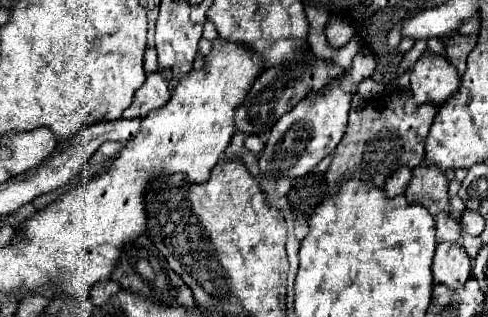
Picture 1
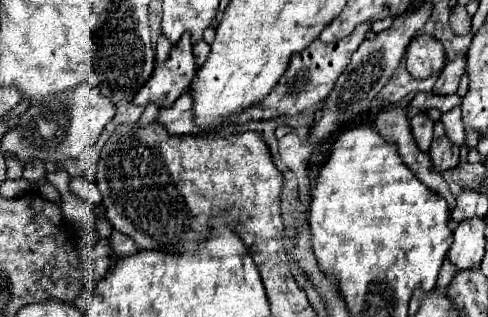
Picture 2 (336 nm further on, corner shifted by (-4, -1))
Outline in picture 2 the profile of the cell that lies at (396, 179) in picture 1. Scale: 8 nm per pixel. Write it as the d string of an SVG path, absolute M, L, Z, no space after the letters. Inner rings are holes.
M420 112L410 120L410 126L412 126L412 136L416 140L416 146L422 152L428 152L430 142L432 142L432 126L434 126L434 122L424 112Z

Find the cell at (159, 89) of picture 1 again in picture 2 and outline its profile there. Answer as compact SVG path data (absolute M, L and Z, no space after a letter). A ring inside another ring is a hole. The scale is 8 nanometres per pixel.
M184 34L180 42L170 50L170 58L154 68L150 80L134 96L134 106L172 106L186 92L194 74L196 62L192 56L190 34Z

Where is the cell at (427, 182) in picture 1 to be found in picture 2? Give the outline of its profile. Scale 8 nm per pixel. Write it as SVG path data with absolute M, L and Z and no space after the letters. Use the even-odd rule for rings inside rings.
M436 122L436 126L434 126L434 140L432 140L428 154L430 154L432 166L438 174L444 174L446 170L456 168L456 164L458 164L458 146L450 144L440 122Z

